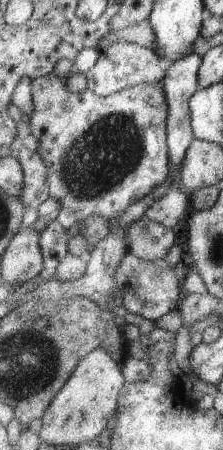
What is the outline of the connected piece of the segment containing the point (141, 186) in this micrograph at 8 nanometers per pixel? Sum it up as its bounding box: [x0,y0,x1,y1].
[27,73,170,222]

